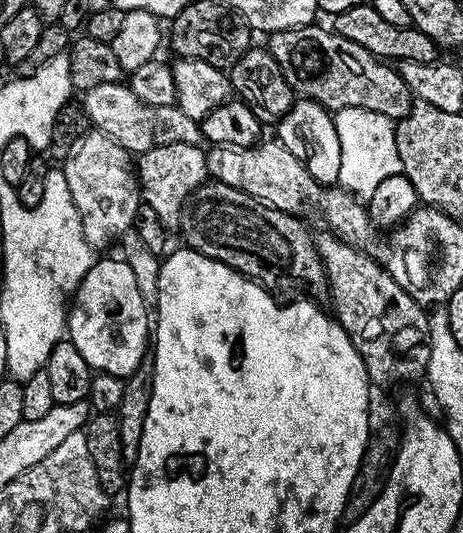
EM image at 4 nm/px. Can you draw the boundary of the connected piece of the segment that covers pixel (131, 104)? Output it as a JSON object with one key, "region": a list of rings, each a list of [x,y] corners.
{"region":[[[107,81],[98,87],[83,90],[82,108],[88,116],[93,130],[110,135],[120,146],[133,155],[150,151],[153,145],[169,145],[170,143],[190,143],[200,145],[202,134],[199,124],[190,119],[176,105],[151,105],[142,103],[138,95],[127,83]]]}

